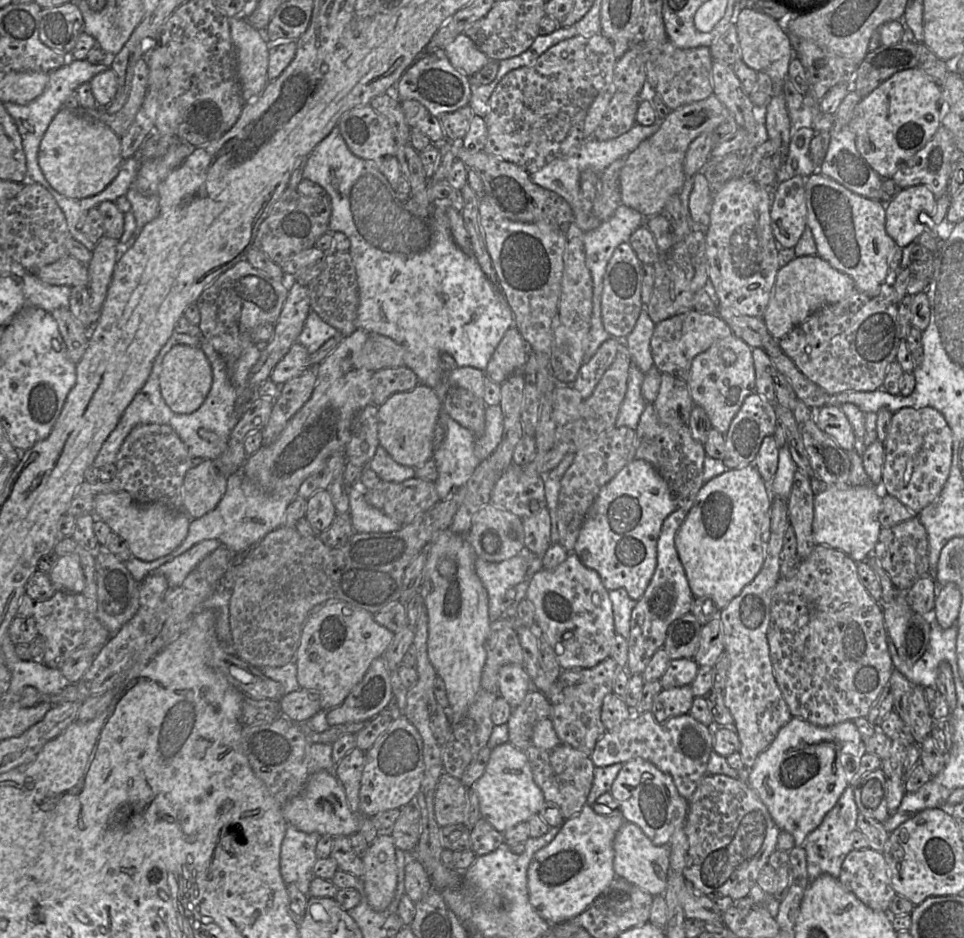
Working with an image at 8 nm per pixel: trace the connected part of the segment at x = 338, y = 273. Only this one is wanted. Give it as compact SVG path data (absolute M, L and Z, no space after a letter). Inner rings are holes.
M328 251L325 259L321 259L293 276L284 276L284 280L295 281L308 289L311 310L330 326L336 328L344 336L352 334L356 326L359 291L355 265L349 251Z

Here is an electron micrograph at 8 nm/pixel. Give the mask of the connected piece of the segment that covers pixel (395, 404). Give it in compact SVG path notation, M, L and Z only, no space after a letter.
M418 384L411 390L392 394L378 407L379 444L399 464L412 468L424 465L433 455L434 429L442 406L443 403L436 391L425 384Z

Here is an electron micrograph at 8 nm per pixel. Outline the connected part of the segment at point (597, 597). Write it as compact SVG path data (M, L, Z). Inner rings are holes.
M569 552L566 560L554 569L537 571L530 579L526 599L534 606L537 635L545 636L562 670L592 668L610 657L616 631L609 591L599 574L583 565L575 553Z

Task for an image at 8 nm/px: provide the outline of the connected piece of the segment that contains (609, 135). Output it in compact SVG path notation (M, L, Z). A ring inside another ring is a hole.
M615 91L593 137L606 141L627 133L636 124L640 101L640 96Z

